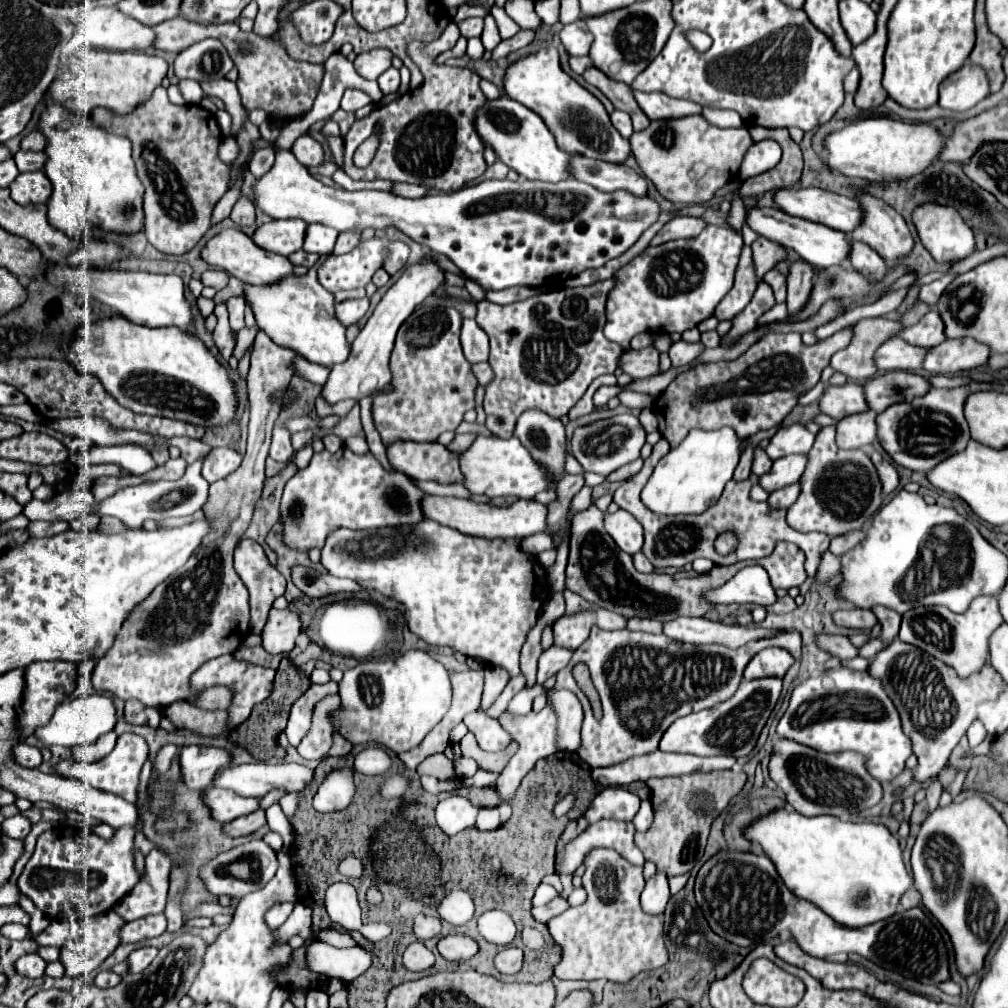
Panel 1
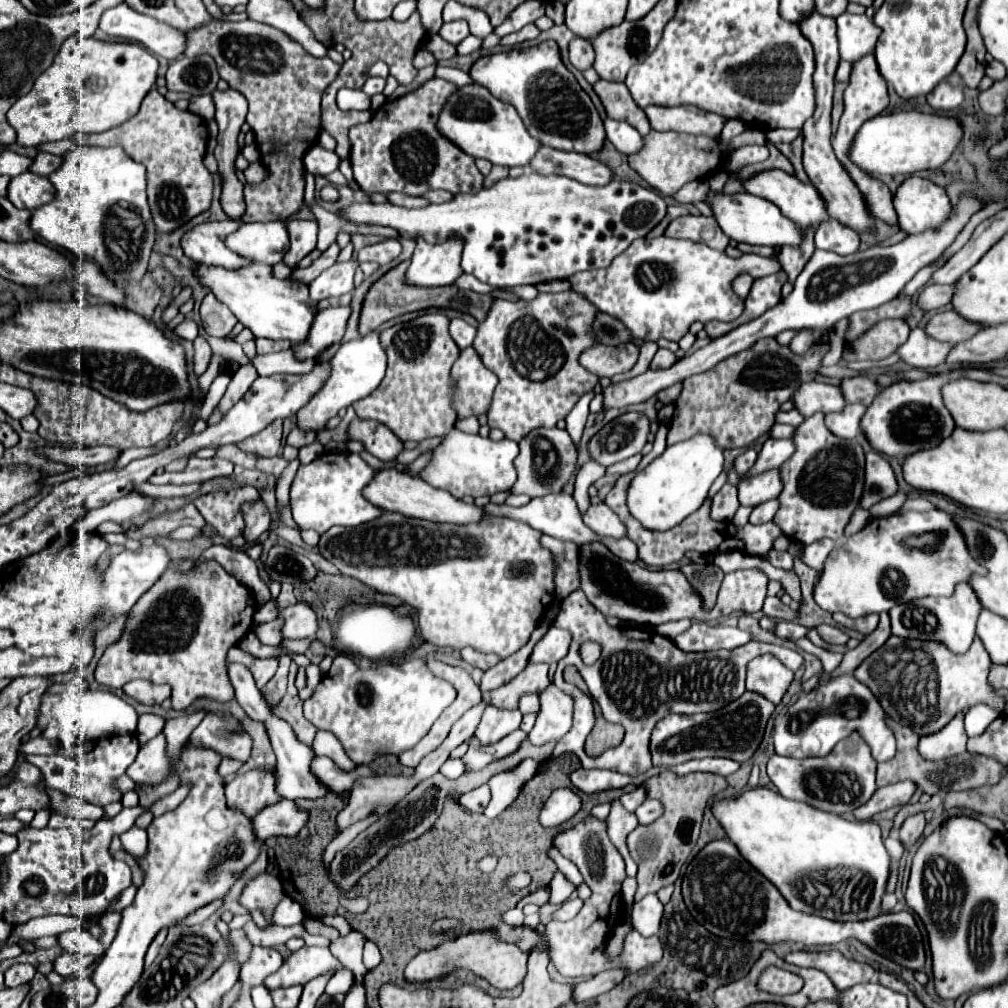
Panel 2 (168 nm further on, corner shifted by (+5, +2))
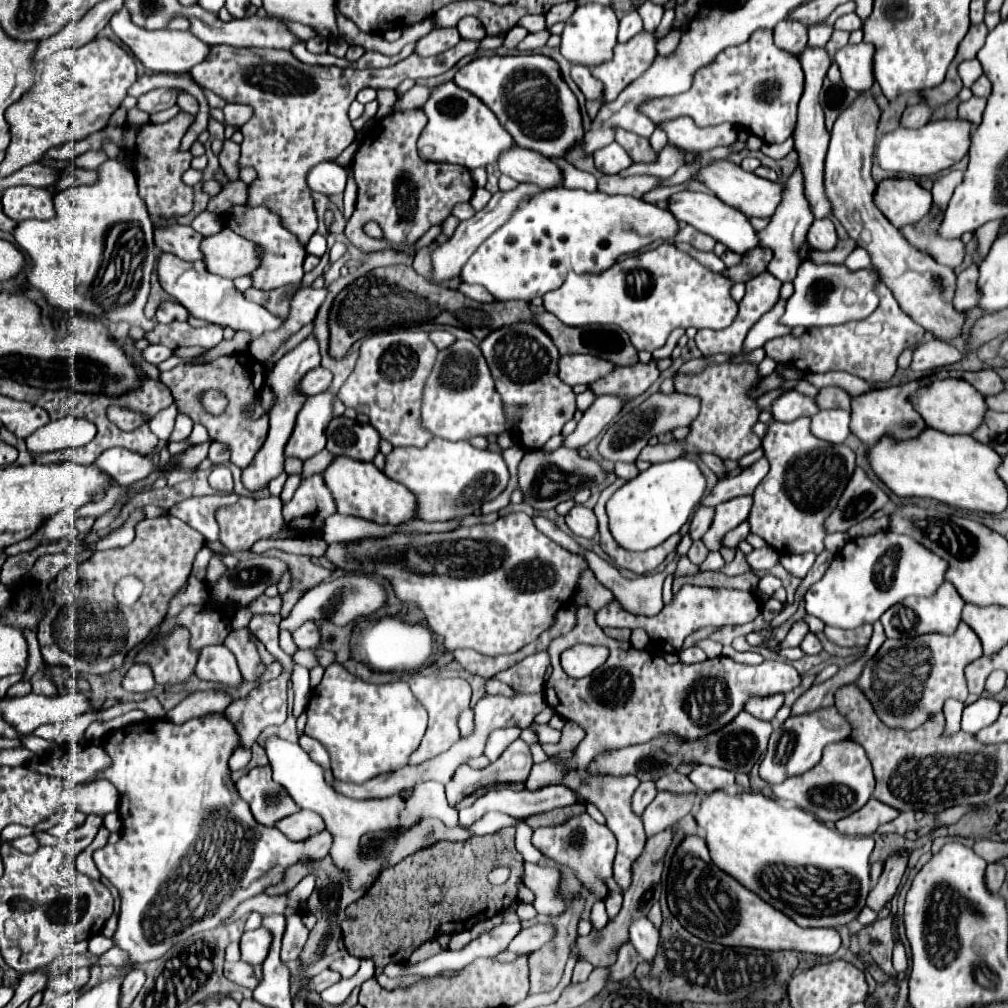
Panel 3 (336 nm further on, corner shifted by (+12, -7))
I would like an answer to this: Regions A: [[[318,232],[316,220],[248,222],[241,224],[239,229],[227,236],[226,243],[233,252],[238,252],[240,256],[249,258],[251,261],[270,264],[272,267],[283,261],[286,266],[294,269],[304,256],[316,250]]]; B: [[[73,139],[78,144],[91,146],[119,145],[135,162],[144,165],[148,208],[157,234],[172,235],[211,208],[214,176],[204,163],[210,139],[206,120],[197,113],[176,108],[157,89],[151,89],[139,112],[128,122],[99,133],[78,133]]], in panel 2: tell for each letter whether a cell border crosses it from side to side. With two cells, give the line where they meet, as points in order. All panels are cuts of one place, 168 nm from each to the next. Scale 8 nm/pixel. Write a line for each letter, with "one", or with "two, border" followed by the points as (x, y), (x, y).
A: two, border (286, 222), (289, 245), (282, 260)
B: one

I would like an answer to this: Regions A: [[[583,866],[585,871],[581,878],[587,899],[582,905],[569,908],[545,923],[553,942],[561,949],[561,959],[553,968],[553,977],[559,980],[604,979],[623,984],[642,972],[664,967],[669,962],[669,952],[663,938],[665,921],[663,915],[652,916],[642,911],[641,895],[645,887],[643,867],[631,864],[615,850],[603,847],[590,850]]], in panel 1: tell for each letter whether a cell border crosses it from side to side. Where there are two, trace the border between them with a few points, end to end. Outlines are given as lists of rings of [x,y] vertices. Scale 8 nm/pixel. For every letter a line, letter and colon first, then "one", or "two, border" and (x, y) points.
A: one

